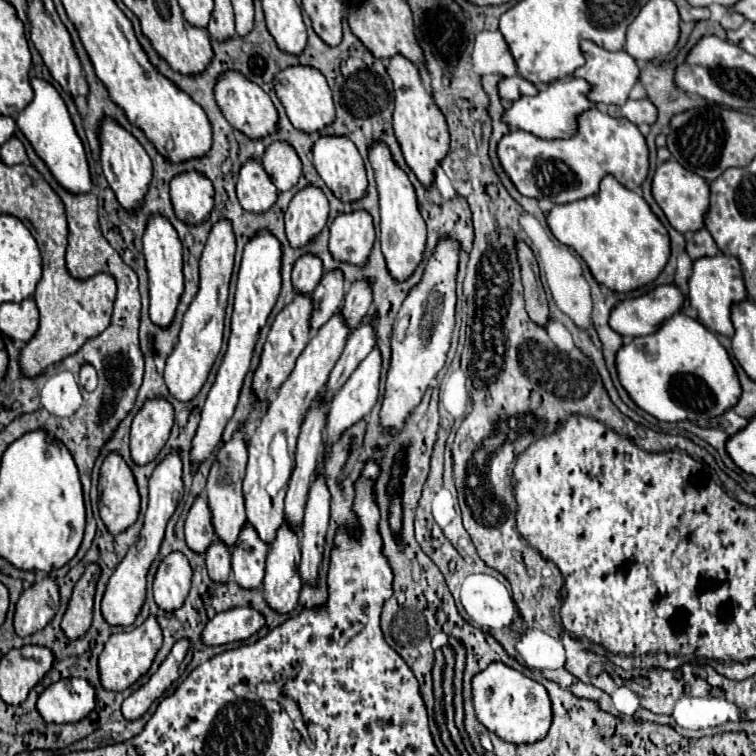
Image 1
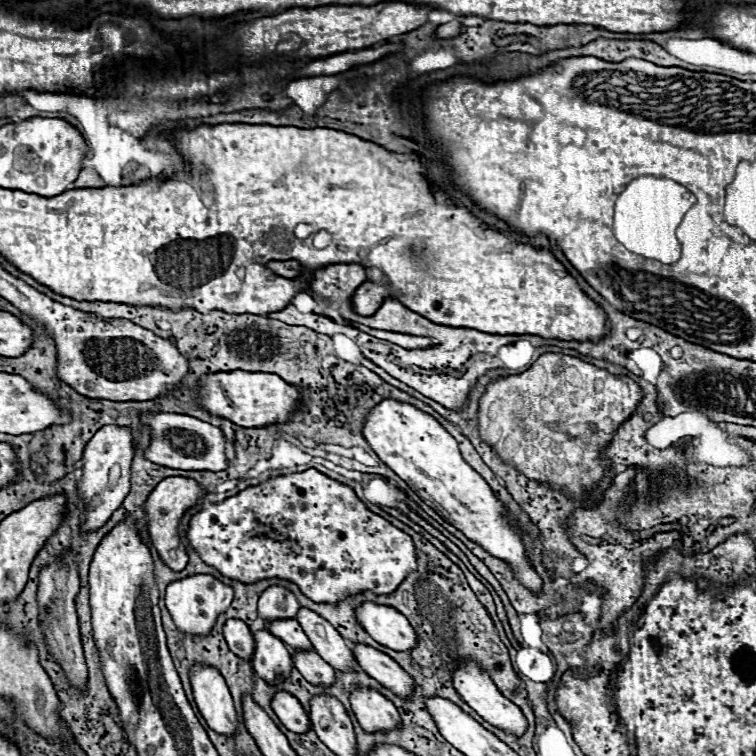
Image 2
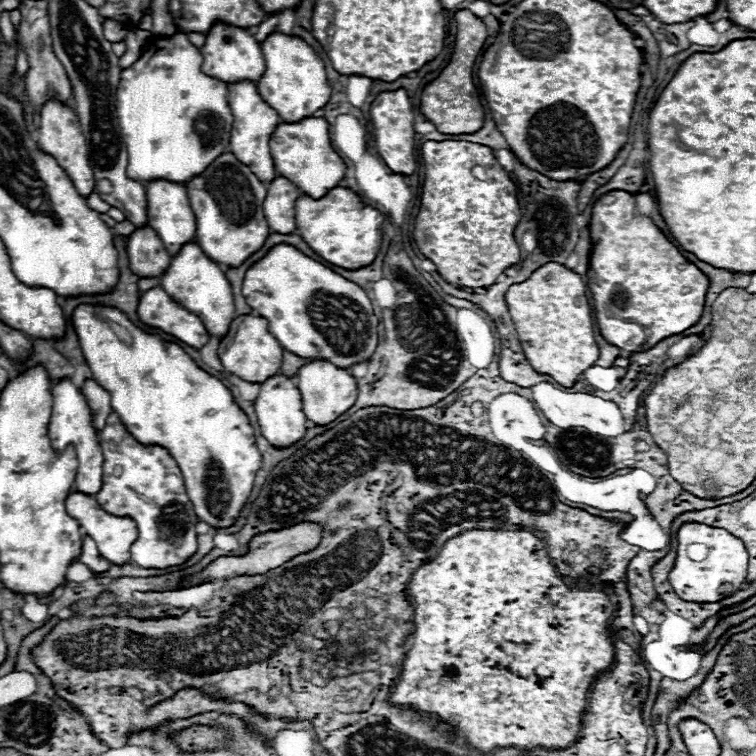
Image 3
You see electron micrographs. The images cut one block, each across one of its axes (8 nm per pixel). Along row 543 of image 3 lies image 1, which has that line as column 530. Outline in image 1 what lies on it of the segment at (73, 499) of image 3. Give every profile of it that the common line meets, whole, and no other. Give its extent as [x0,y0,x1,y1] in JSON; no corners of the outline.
[502,78,592,140]

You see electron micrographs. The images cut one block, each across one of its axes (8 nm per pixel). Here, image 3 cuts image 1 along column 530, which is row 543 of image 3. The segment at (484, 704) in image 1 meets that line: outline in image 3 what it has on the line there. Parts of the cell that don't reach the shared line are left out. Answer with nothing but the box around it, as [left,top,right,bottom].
[670,524,748,602]

